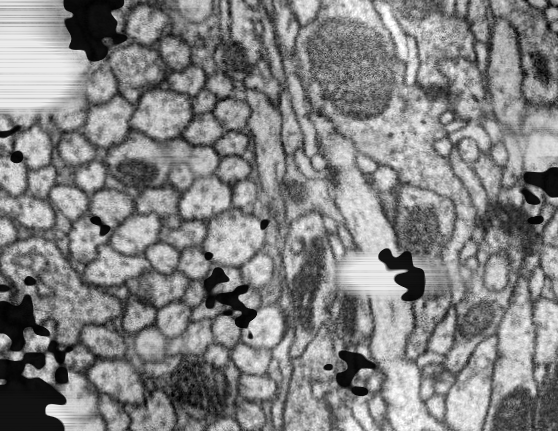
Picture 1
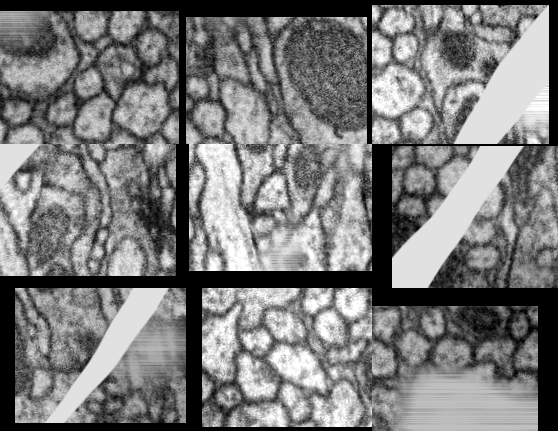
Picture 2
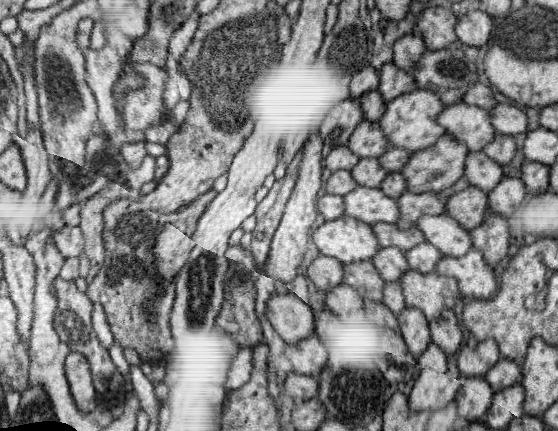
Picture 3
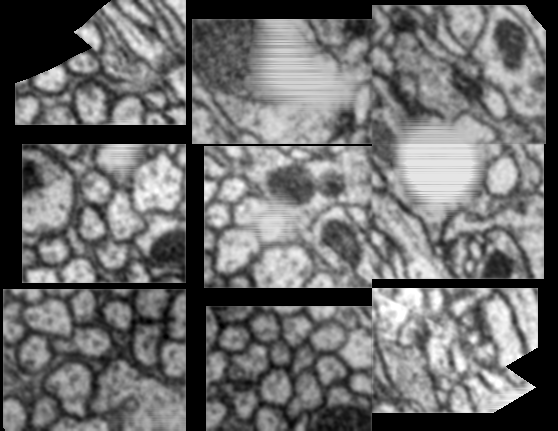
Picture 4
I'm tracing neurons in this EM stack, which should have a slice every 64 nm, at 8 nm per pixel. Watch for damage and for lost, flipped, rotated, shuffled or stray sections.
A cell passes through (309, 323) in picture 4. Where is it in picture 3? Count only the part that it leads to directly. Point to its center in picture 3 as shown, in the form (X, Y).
(363, 277)

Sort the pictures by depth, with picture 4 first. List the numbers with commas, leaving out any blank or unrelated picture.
4, 2, 1, 3

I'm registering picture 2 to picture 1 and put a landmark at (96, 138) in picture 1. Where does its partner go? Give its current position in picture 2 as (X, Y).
(82, 135)

